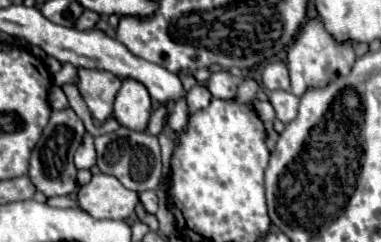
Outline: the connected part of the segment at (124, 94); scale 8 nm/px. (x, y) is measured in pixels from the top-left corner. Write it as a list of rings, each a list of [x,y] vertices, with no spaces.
[[[124,80],[114,100],[114,118],[120,126],[146,132],[152,112],[152,100],[148,90],[136,80]]]

